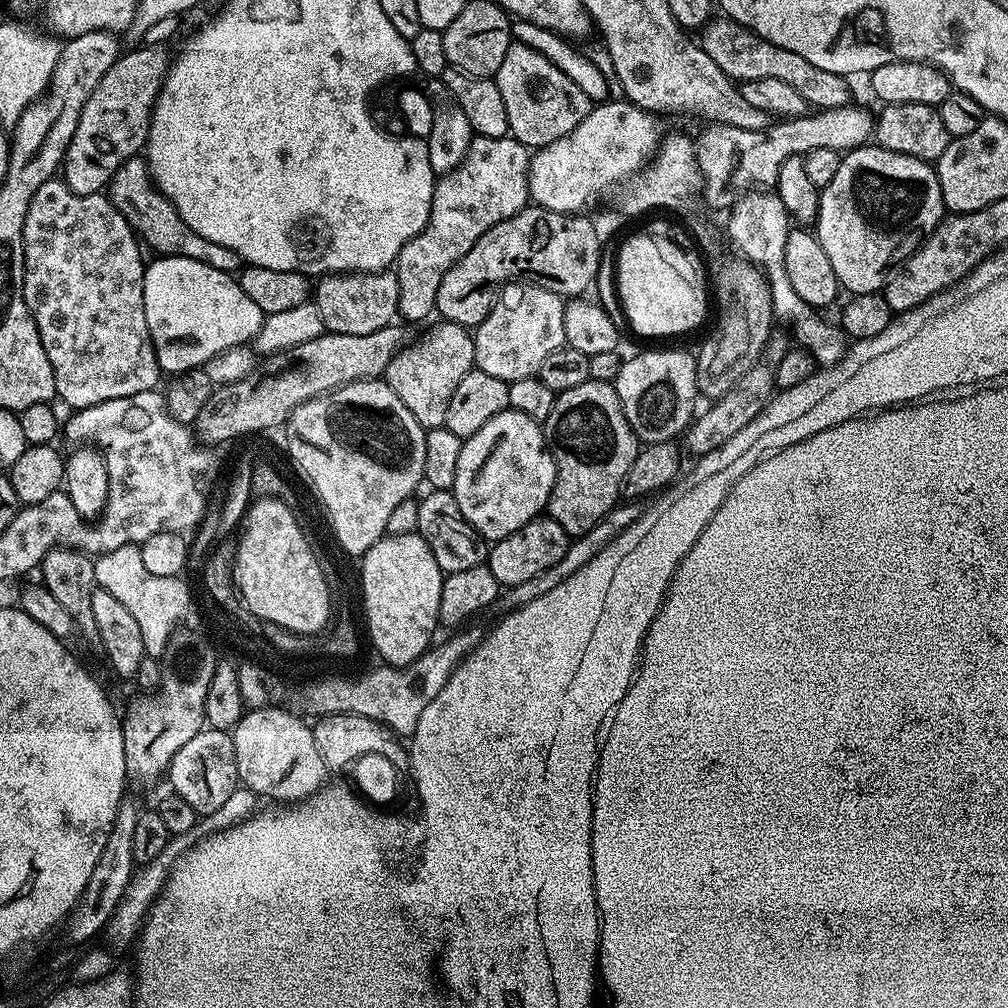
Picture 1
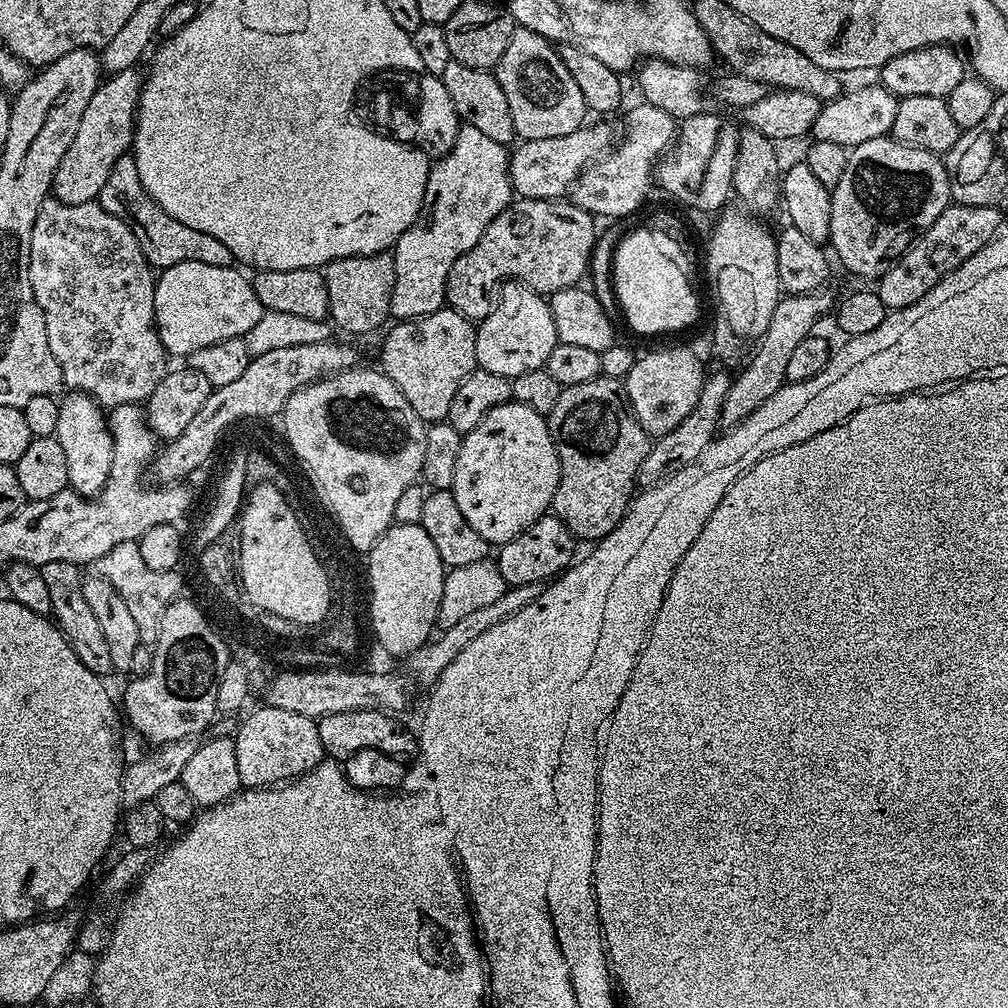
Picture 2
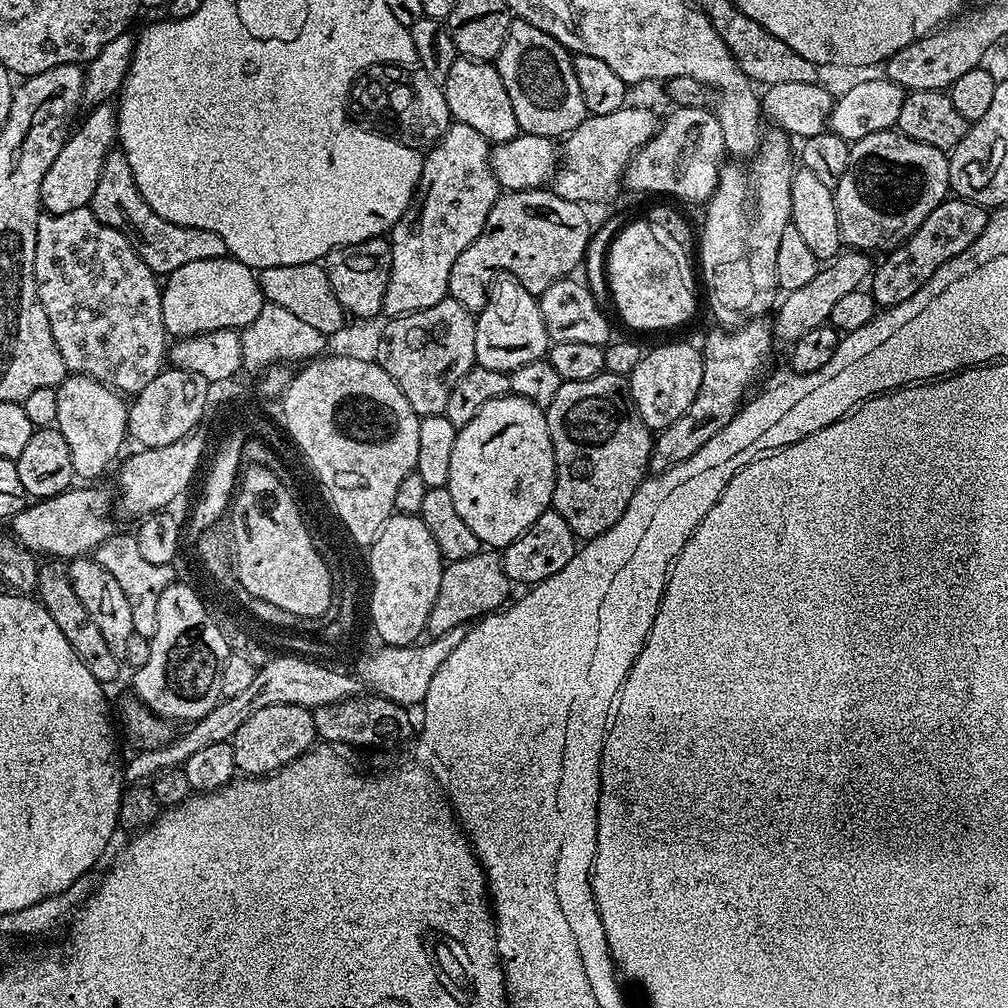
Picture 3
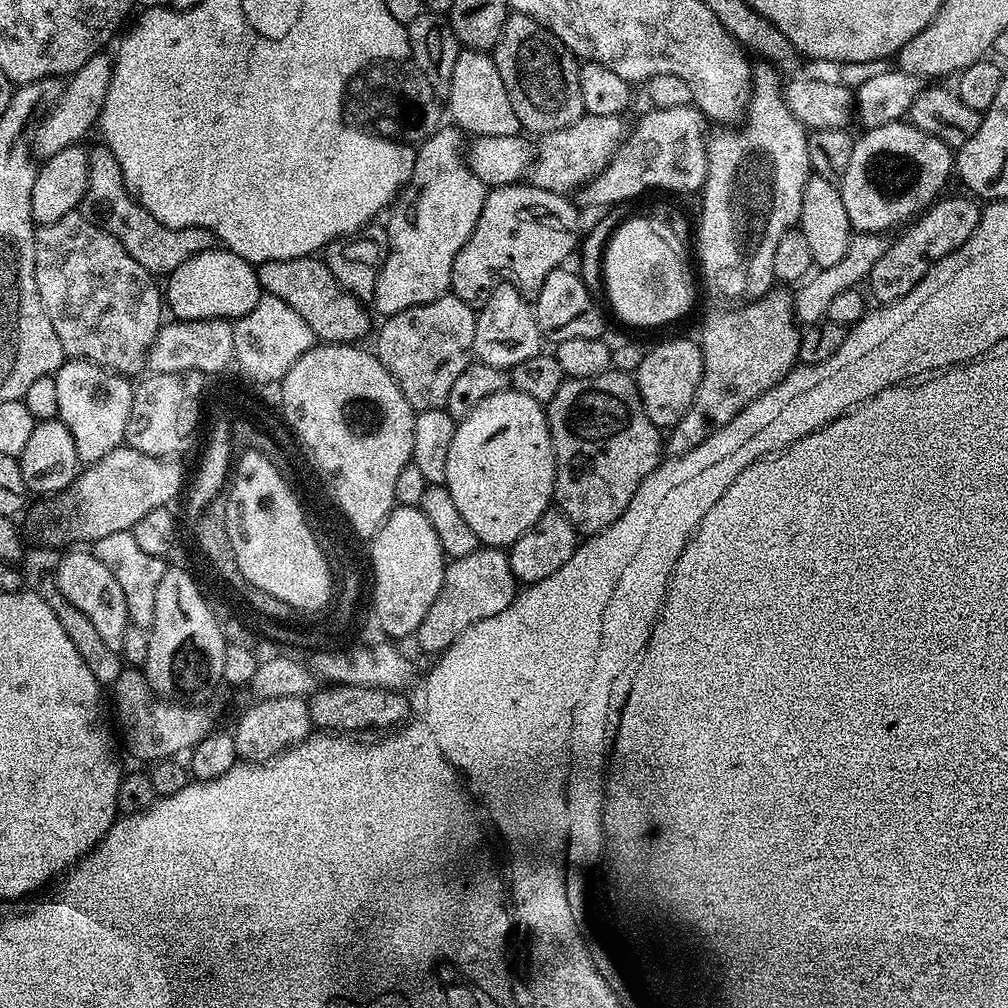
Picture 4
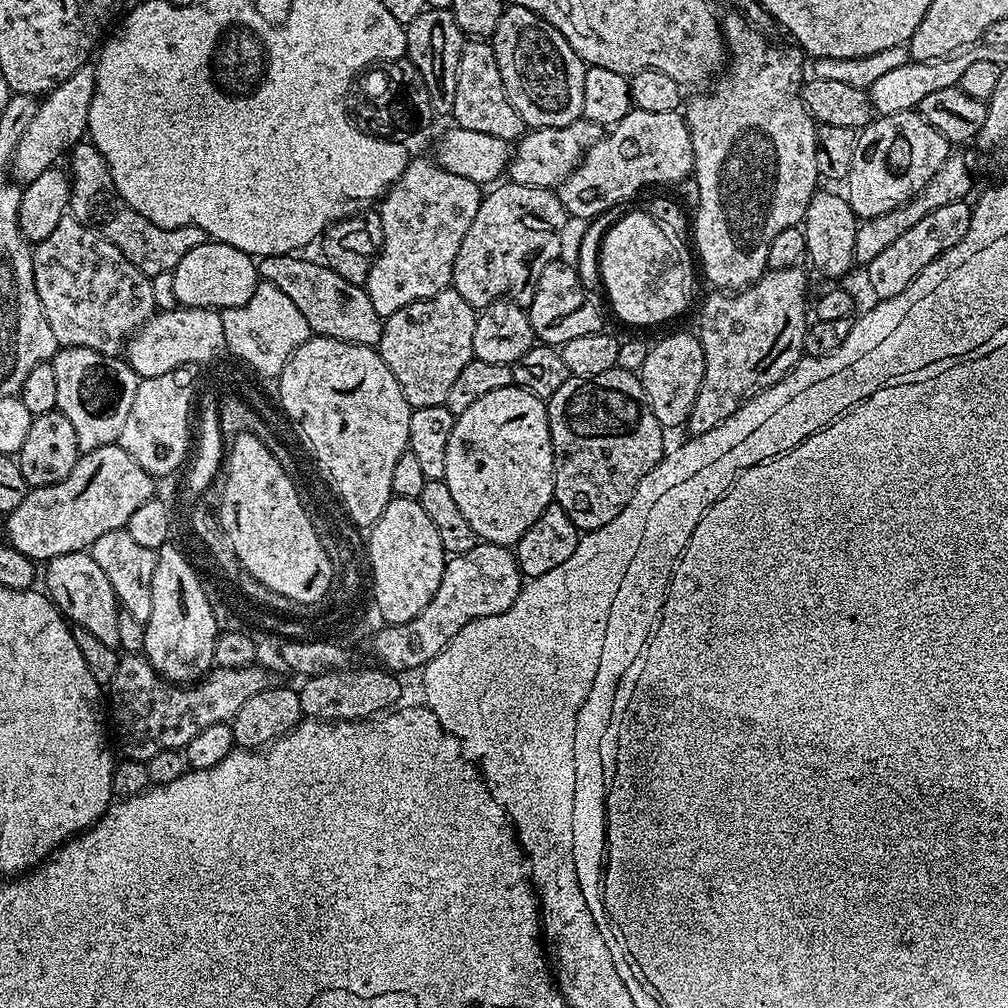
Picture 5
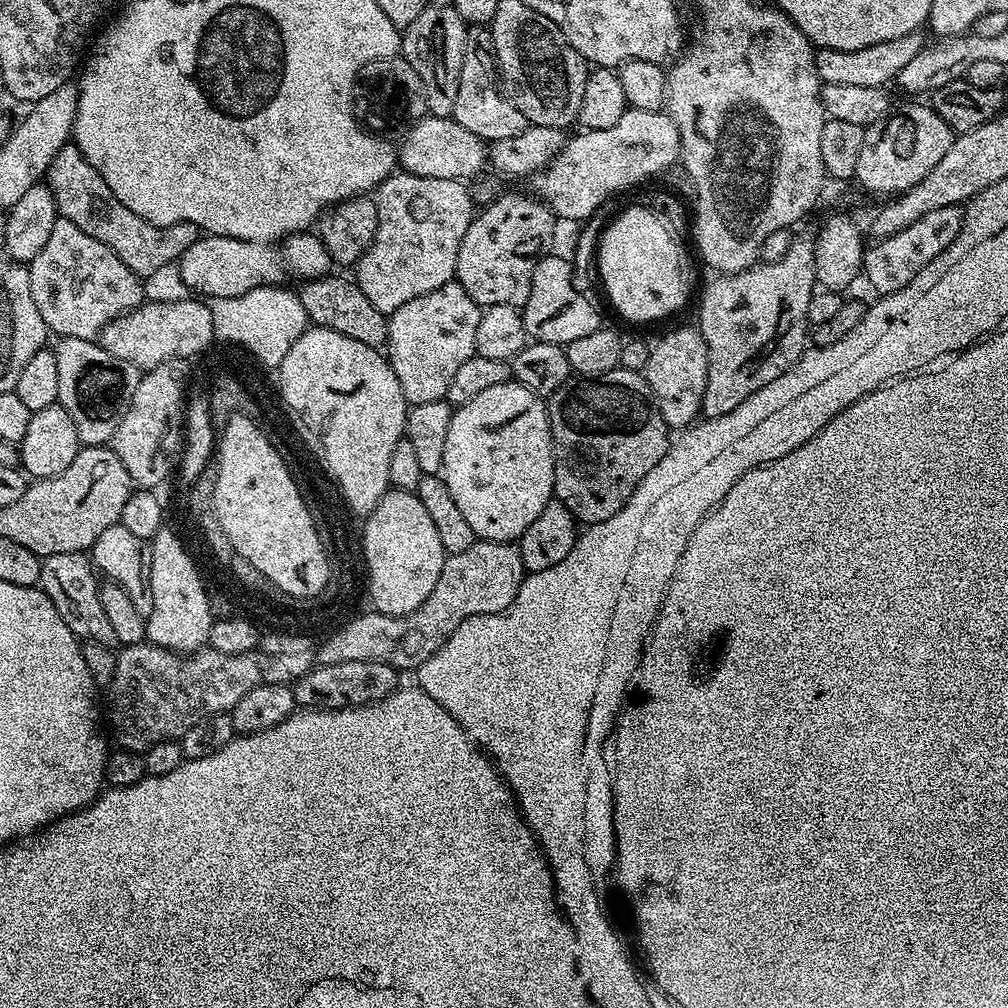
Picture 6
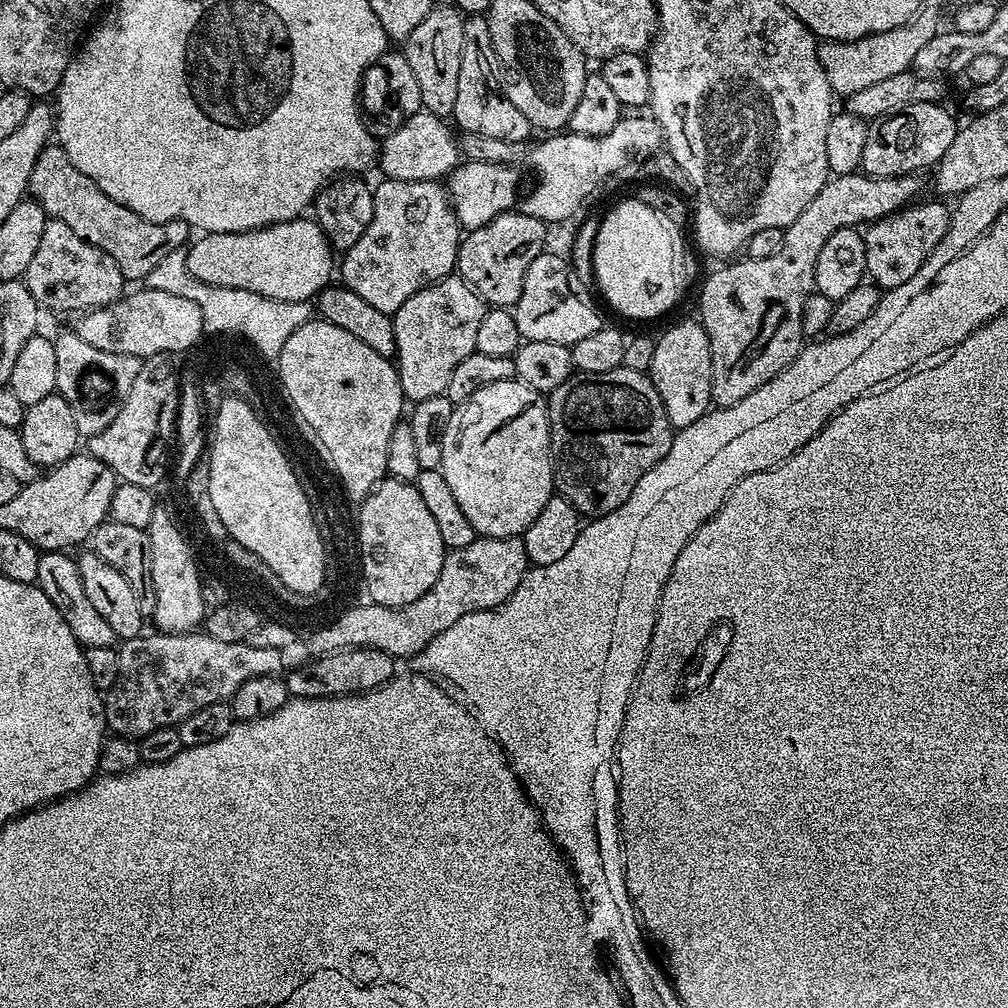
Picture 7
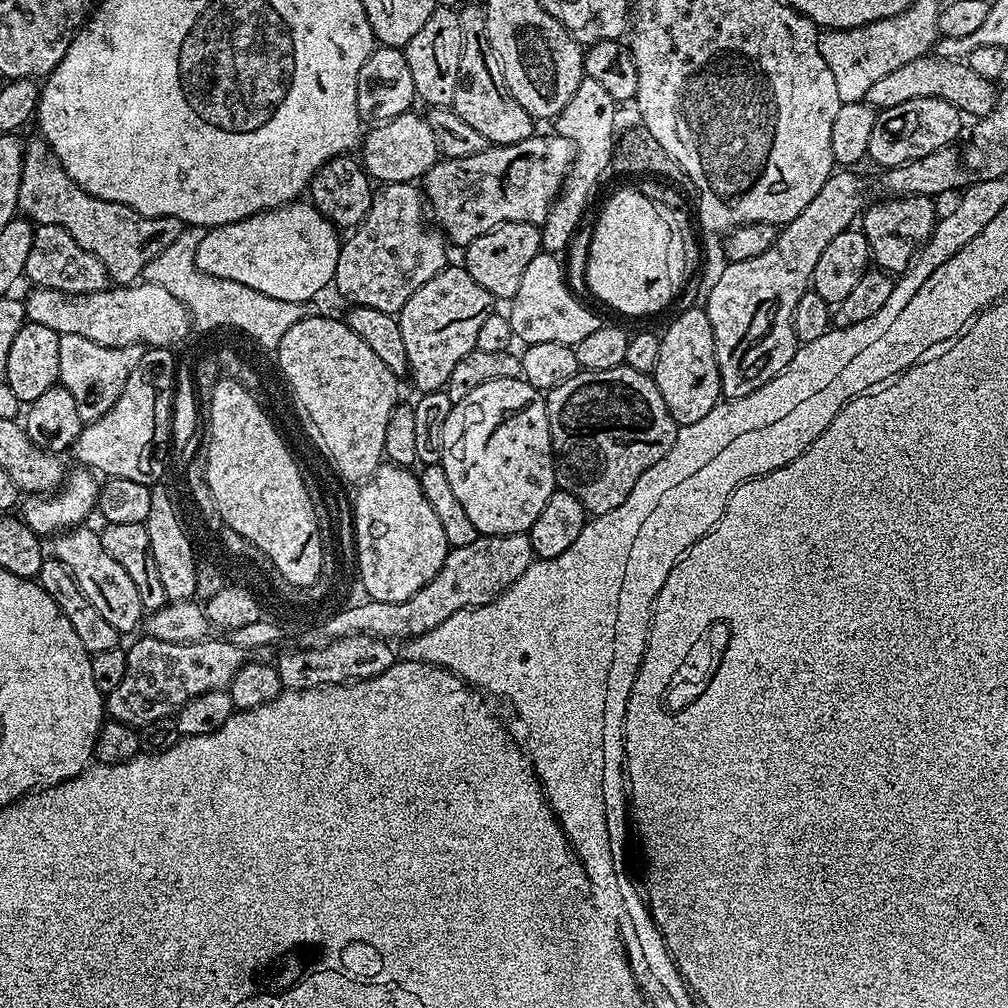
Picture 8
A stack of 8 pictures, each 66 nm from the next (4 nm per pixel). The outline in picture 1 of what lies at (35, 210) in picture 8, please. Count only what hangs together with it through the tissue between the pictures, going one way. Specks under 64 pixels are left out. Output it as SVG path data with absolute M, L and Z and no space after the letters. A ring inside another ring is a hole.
M143 155L132 156L114 174L112 183L106 189L106 195L112 205L126 218L126 222L145 245L148 244L160 256L185 256L198 262L206 262L206 266L214 266L214 270L239 273L242 261L234 250L226 250L226 246L218 246L218 242L210 242L210 238L202 238L202 234L194 234L186 222L182 222L180 211L165 198L156 185L152 183L152 175L148 172L148 161Z

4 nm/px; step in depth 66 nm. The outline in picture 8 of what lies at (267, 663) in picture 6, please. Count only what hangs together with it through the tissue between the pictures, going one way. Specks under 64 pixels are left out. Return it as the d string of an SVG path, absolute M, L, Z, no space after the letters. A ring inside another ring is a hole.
M142 636L131 647L125 649L126 671L122 677L121 685L116 690L107 693L105 705L107 715L113 720L131 727L141 728L150 722L162 717L173 717L192 698L206 692L227 689L237 670L246 662L247 651L230 643L226 638L212 640L205 638L198 643L170 643L162 642L149 636Z

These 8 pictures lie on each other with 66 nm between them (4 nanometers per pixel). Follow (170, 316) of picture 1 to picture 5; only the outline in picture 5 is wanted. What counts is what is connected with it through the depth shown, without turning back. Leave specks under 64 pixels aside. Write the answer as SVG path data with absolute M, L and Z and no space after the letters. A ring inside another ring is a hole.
M209 239L207 244L194 246L190 254L184 255L182 262L178 262L171 274L174 298L179 307L223 310L250 302L250 298L256 293L258 264L242 250L234 250L234 246Z

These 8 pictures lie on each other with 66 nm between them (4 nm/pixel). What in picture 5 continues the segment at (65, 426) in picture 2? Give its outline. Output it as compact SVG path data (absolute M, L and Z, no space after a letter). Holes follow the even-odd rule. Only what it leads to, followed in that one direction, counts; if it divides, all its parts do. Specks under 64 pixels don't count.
M61 347L50 363L54 370L54 382L58 385L56 408L66 414L66 418L70 418L70 423L74 425L81 453L117 443L141 382L127 359L107 356L89 348Z

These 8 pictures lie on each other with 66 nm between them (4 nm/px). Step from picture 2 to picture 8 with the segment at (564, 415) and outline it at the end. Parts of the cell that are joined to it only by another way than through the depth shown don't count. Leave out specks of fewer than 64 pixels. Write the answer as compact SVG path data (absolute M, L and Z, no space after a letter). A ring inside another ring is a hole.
M627 366L597 372L581 370L574 374L574 378L562 382L562 386L553 388L551 392L547 393L546 399L552 450L556 461L556 483L563 491L574 494L574 498L578 498L578 502L582 502L584 511L589 517L606 514L606 510L614 510L614 506L626 502L626 494L630 494L630 490L634 490L634 482L638 482L638 478L642 478L642 474L646 474L646 470L650 470L650 466L654 466L654 462L658 462L658 458L662 458L662 454L666 454L666 450L670 450L670 446L674 446L678 425L674 422L674 418L670 418L670 410L666 410L666 402L662 402L662 394L658 390L655 379L649 373L639 372Z

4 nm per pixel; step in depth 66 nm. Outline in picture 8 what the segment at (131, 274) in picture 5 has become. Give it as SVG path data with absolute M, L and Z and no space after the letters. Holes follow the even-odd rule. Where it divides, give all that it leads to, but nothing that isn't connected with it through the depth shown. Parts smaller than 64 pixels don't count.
M37 224L32 234L30 255L26 258L24 276L29 285L37 288L49 288L66 294L90 294L109 287L110 281L106 266L90 250L82 250L62 226Z

